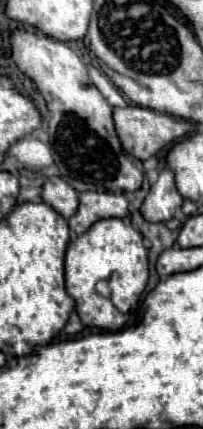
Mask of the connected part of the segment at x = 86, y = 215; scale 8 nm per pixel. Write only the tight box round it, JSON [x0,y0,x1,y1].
[68,192,132,234]

